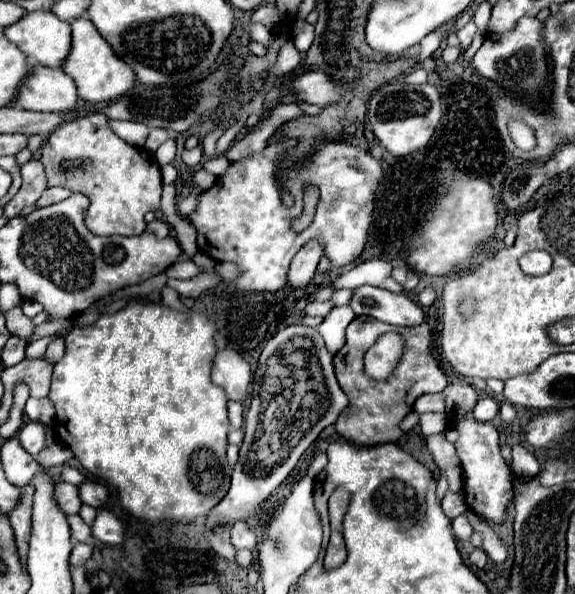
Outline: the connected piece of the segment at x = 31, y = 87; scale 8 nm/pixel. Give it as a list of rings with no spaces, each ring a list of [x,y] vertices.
[[[36,65],[16,93],[16,105],[30,111],[70,113],[78,107],[74,81],[56,67]]]

